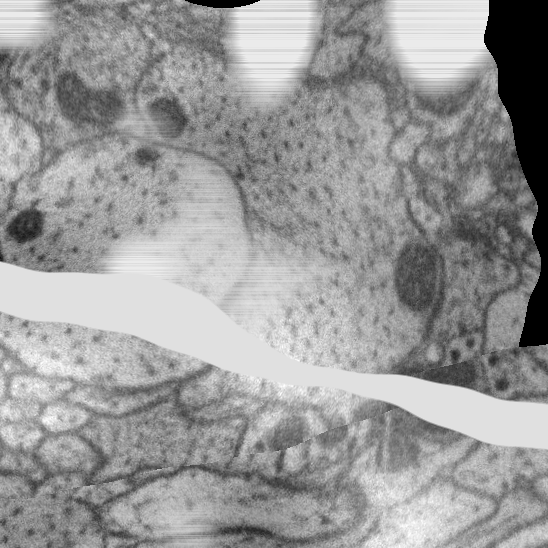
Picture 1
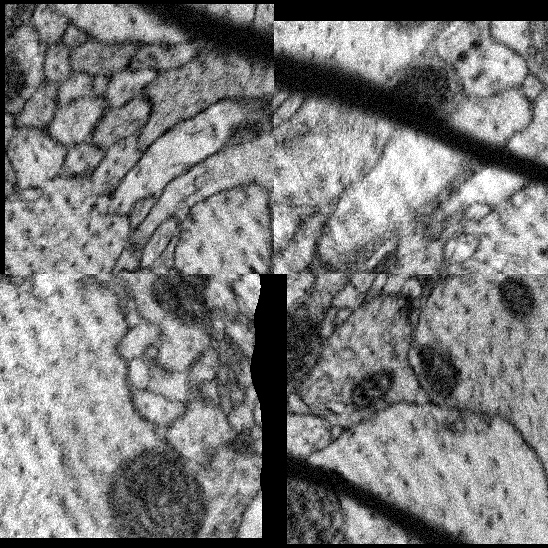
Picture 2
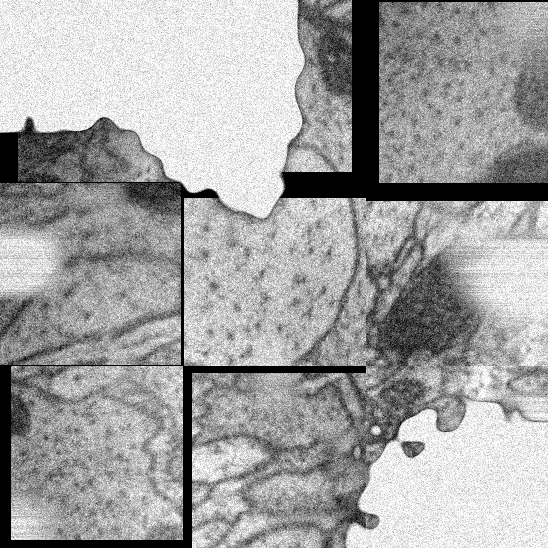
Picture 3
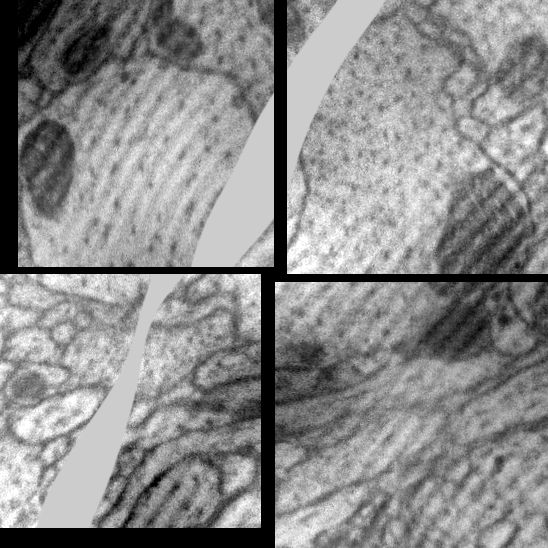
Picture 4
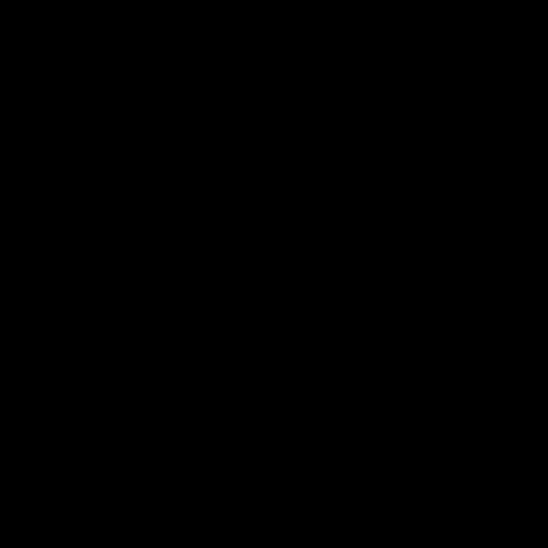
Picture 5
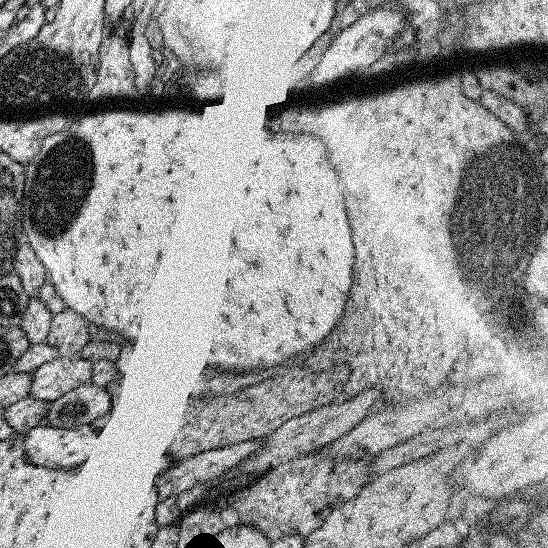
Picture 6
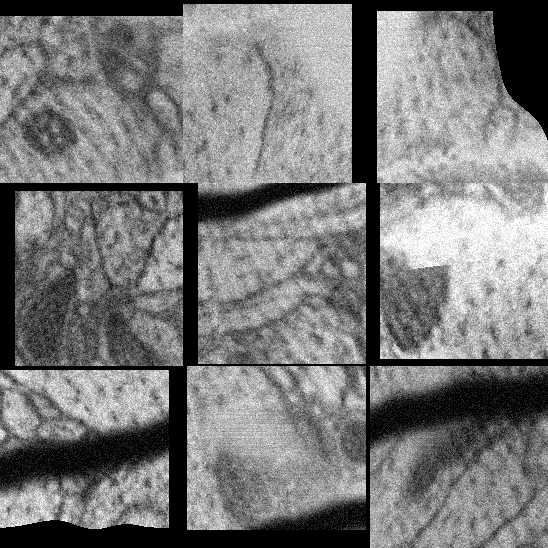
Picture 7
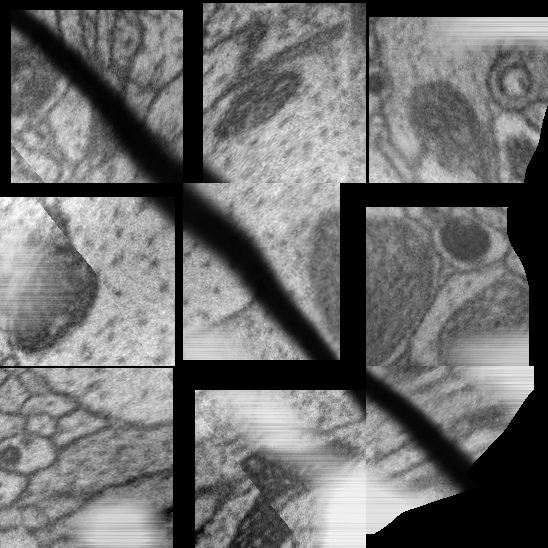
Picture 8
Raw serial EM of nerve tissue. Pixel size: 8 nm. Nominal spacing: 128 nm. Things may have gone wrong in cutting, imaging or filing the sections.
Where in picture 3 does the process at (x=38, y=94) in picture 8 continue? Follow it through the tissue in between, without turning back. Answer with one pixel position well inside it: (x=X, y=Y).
(x=427, y=329)

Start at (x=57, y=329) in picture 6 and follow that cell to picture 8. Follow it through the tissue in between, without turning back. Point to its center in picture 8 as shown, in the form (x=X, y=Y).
(x=10, y=398)

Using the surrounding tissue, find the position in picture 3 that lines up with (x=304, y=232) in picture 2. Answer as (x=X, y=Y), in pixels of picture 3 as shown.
(x=1, y=328)

